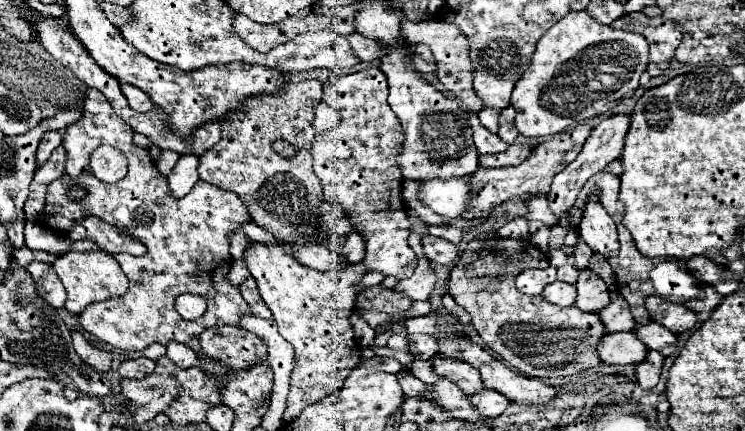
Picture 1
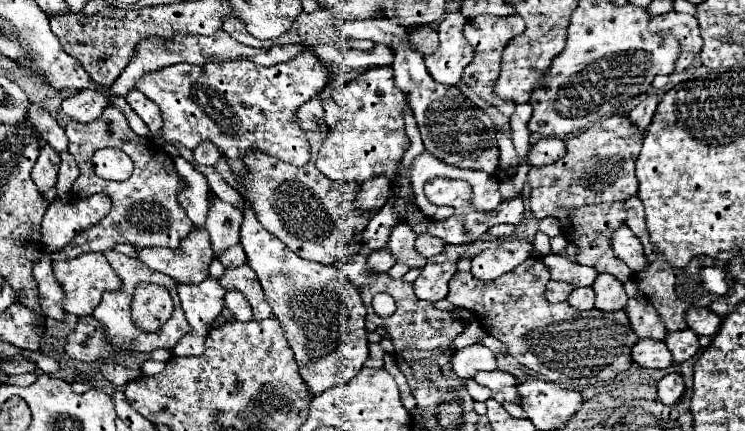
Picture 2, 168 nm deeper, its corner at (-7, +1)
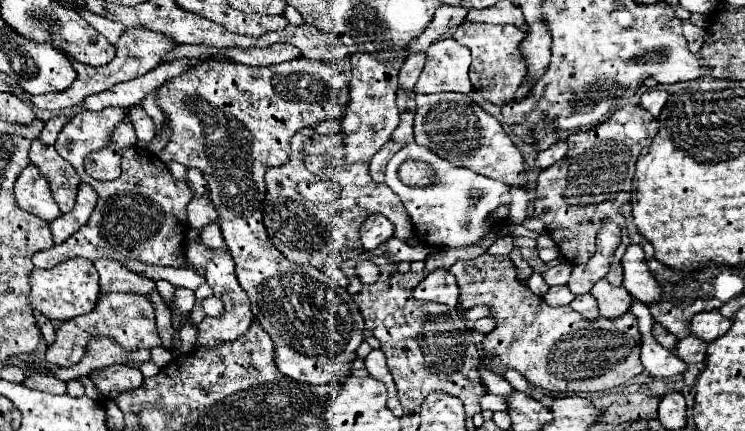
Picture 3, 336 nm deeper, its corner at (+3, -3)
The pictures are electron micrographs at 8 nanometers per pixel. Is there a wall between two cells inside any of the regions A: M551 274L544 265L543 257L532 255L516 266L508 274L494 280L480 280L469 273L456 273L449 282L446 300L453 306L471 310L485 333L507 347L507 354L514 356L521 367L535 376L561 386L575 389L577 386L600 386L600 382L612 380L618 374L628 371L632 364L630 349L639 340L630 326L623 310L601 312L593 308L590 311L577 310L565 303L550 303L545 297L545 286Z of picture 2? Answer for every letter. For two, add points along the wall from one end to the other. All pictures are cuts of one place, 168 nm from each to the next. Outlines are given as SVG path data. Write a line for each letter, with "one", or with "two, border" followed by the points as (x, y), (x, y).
A: one

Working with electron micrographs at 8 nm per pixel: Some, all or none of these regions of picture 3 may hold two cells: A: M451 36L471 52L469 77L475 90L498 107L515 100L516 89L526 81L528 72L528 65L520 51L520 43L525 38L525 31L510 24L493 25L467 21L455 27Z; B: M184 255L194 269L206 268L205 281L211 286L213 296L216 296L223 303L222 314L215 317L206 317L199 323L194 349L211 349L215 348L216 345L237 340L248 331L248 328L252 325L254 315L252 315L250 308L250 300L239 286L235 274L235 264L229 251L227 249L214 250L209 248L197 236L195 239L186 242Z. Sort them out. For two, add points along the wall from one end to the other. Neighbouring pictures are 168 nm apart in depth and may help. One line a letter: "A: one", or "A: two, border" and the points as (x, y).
A: one
B: one

